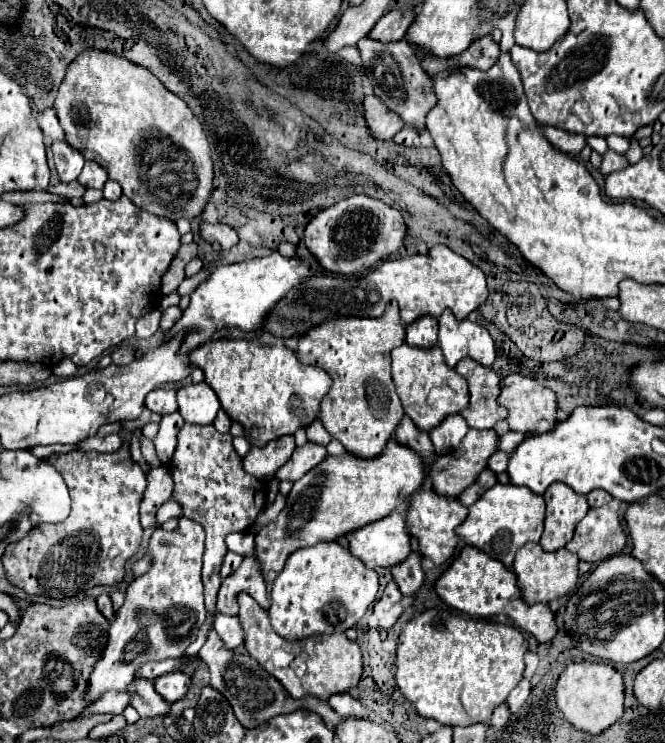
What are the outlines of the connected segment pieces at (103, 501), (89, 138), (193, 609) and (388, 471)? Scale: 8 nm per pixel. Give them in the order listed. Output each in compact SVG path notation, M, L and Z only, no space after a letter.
M123 441L117 453L76 450L51 455L43 461L51 463L63 475L71 493L71 515L61 523L43 523L33 527L23 539L9 543L3 553L7 579L29 595L45 595L55 599L73 597L79 591L87 591L97 585L117 585L123 579L125 561L137 553L143 535L143 527L139 523L139 503L147 483L141 465L131 459L129 441Z
M85 49L69 63L53 107L67 143L77 147L85 159L97 161L105 167L109 179L117 181L123 195L127 195L137 207L175 221L201 215L213 189L213 161L203 127L187 103L177 95L171 95L171 91L165 91L165 85L161 85L149 69L119 57L113 51Z
M185 517L179 519L179 527L173 531L165 531L161 527L153 531L145 549L145 557L151 559L151 571L129 583L125 603L109 623L107 645L89 675L85 691L85 699L89 703L99 701L109 691L125 691L143 663L169 659L171 653L167 651L167 643L189 641L191 645L197 639L205 621L201 581L203 541L203 527Z
M389 439L385 445L385 451L373 459L361 459L349 451L343 455L327 455L317 467L313 467L307 475L303 475L299 481L293 483L291 499L287 501L285 509L279 513L275 521L271 521L267 527L263 527L255 537L255 557L259 559L263 573L267 571L281 571L287 557L301 549L317 545L319 541L335 541L339 535L347 535L353 529L365 527L385 515L389 515L395 509L403 507L403 497L413 495L413 491L419 491L429 477L431 463L425 463L425 459L413 451L407 445L397 443L395 439Z

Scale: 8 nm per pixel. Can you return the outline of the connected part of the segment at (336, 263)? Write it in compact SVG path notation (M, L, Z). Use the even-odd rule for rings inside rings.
M351 195L319 211L305 227L305 245L317 257L323 269L331 273L353 275L373 269L377 263L399 253L407 229L401 213L367 195Z

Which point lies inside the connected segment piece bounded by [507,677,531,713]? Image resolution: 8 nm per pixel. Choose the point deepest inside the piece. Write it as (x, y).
(519, 695)

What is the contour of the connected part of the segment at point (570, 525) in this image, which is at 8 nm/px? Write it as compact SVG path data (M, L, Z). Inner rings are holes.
M553 483L545 491L547 517L539 545L545 551L557 551L573 539L575 525L587 515L589 505L583 495L577 495L565 483Z

